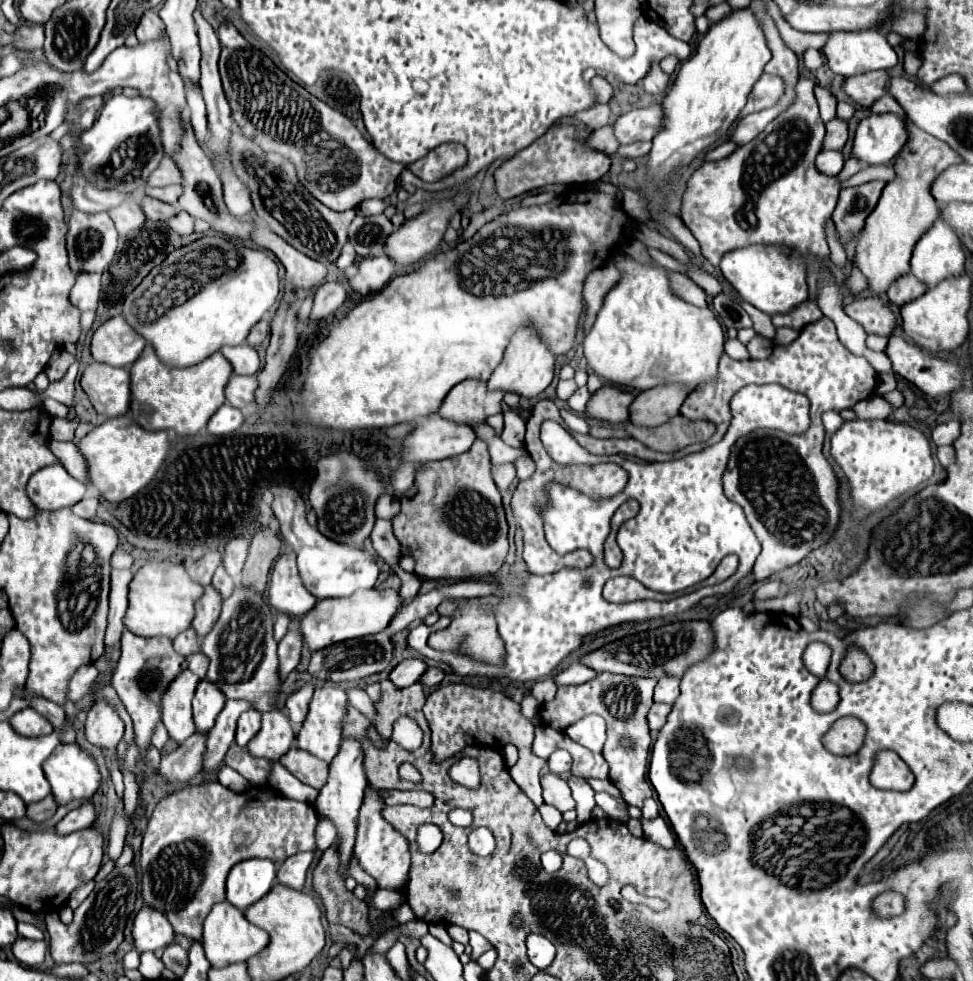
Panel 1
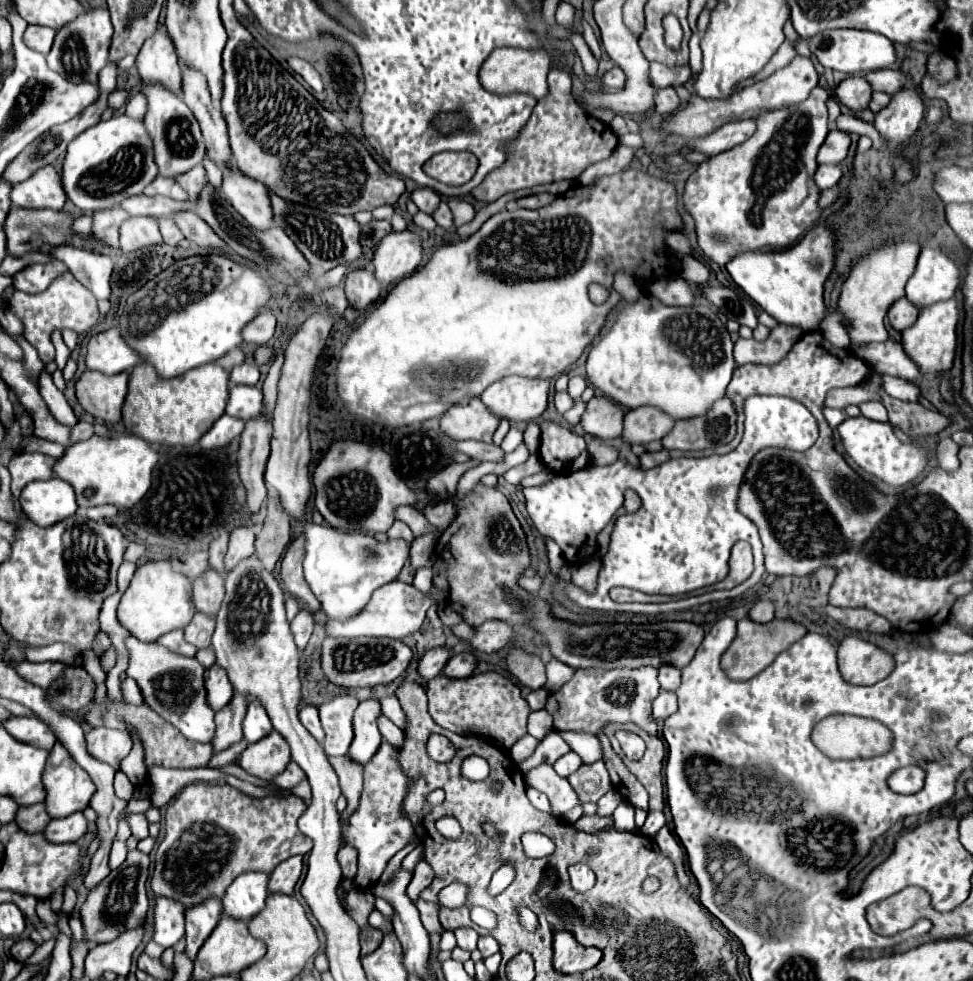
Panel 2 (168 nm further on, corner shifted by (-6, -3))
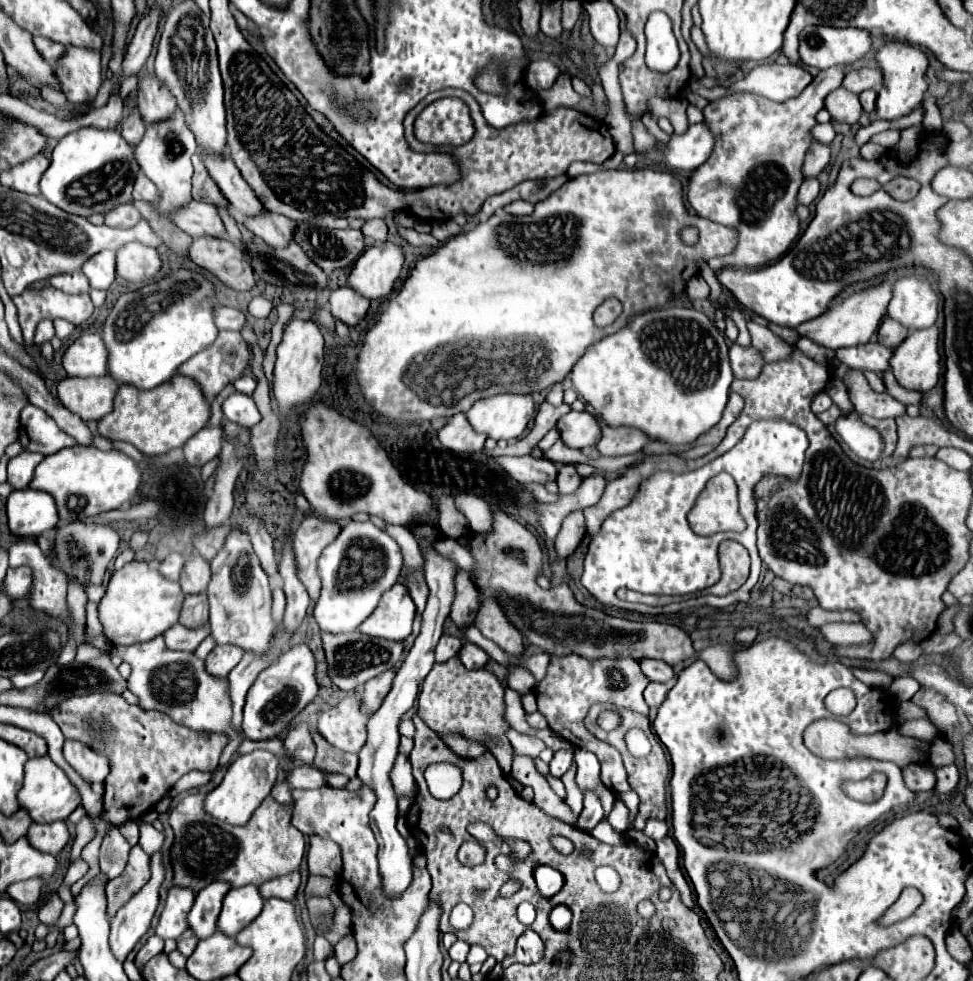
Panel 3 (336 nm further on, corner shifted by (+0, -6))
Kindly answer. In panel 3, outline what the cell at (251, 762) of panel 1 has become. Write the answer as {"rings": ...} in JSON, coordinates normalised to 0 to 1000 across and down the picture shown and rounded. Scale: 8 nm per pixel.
{"rings":[[[303,782],[297,790],[293,790],[293,798],[299,804],[326,804],[332,802],[332,786],[322,782]]]}

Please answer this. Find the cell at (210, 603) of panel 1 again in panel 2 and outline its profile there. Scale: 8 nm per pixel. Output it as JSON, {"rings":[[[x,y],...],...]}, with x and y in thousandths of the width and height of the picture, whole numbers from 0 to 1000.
{"rings":[[[215,577],[205,589],[198,591],[198,616],[205,624],[221,628],[227,608],[231,608],[229,587],[219,577]]]}

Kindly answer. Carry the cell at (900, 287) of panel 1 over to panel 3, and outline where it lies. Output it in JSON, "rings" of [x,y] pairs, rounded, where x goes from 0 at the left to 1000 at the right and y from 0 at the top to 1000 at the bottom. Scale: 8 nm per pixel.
{"rings":[[[910,323],[908,329],[903,331],[903,350],[918,356],[932,344],[932,339],[934,339],[934,335],[928,333],[924,327],[920,327],[916,323]]]}

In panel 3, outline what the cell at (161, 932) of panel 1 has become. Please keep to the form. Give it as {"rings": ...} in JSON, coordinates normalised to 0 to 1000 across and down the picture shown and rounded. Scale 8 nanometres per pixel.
{"rings":[[[178,904],[172,910],[170,927],[161,941],[161,953],[165,957],[184,957],[192,949],[192,931],[198,923],[200,910],[188,904]]]}

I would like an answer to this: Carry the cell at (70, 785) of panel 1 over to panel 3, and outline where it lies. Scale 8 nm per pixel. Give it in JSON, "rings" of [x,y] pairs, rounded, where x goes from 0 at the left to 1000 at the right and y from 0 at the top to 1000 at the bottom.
{"rings":[[[50,770],[46,772],[36,772],[30,774],[26,780],[26,796],[20,806],[20,819],[26,823],[36,839],[54,839],[54,837],[67,837],[81,821],[83,821],[83,810],[75,796],[67,790],[63,782],[59,782]]]}

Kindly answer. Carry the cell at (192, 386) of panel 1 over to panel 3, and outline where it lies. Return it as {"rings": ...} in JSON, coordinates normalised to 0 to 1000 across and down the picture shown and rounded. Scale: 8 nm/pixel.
{"rings":[[[180,382],[159,397],[139,397],[124,392],[118,403],[118,415],[102,429],[102,443],[112,450],[131,450],[149,464],[168,464],[174,458],[188,456],[190,450],[209,437],[215,429],[217,415],[200,386]]]}

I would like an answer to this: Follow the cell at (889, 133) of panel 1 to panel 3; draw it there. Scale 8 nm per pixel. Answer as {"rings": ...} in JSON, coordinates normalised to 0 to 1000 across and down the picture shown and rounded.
{"rings":[[[912,44],[903,54],[901,54],[901,62],[905,64],[905,72],[908,72],[908,87],[901,95],[901,121],[908,123],[922,123],[930,117],[936,117],[940,111],[947,109],[947,101],[953,93],[953,85],[951,85],[951,72],[953,72],[953,58],[949,52],[945,52],[942,48],[936,46],[928,46],[928,44]]]}

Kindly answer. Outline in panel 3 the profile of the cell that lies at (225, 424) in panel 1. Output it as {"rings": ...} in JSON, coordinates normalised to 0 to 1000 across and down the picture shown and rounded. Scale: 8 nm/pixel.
{"rings":[[[221,433],[221,435],[211,435],[205,441],[200,441],[188,456],[190,460],[190,468],[194,474],[211,474],[215,472],[219,466],[225,464],[227,456],[229,456],[229,433]]]}

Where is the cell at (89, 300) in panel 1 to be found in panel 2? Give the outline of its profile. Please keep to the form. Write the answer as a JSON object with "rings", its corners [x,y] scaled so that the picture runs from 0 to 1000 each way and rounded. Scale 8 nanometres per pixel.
{"rings":[[[59,253],[54,259],[59,265],[65,265],[73,279],[87,292],[91,294],[100,306],[108,306],[114,302],[114,277],[116,277],[116,265],[108,259],[98,259],[91,255],[81,255],[81,253]]]}

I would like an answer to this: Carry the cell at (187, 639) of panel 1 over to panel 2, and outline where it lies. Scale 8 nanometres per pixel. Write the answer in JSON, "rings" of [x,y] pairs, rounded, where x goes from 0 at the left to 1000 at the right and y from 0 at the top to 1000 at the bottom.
{"rings":[[[200,624],[198,632],[190,638],[190,652],[202,661],[215,661],[219,648],[219,632],[221,628]]]}

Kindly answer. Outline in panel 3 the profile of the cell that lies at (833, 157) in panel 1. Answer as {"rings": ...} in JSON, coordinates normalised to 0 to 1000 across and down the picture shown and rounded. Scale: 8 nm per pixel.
{"rings":[[[838,180],[827,182],[825,189],[823,189],[823,193],[821,193],[821,207],[823,209],[831,209],[842,199],[842,195],[844,195],[842,182],[838,182]]]}

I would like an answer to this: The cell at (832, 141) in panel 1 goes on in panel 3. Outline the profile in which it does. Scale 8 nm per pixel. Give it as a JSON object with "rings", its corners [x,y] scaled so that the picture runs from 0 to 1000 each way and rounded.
{"rings":[[[836,144],[834,152],[829,154],[829,160],[827,160],[825,178],[827,180],[840,180],[850,170],[852,164],[854,164],[854,150],[848,146]]]}

